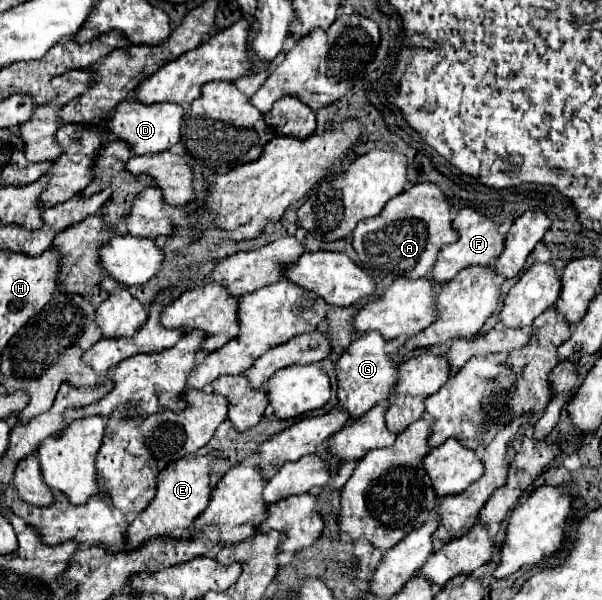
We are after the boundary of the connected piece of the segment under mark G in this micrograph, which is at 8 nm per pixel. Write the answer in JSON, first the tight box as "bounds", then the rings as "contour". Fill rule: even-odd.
{"bounds":[336,331,398,419],"contour":[[[370,331],[364,337],[350,343],[350,347],[340,355],[336,363],[336,379],[338,379],[338,405],[350,415],[350,419],[362,417],[362,413],[370,411],[380,401],[390,397],[390,391],[396,383],[398,365],[390,361],[386,355],[386,339],[378,331]]]}

